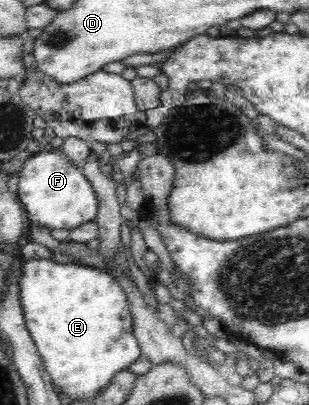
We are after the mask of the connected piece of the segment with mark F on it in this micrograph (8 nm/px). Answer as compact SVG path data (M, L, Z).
M48 151L32 154L19 173L18 202L25 208L29 223L47 229L77 228L83 223L95 221L99 201L97 195L80 170L65 154Z

